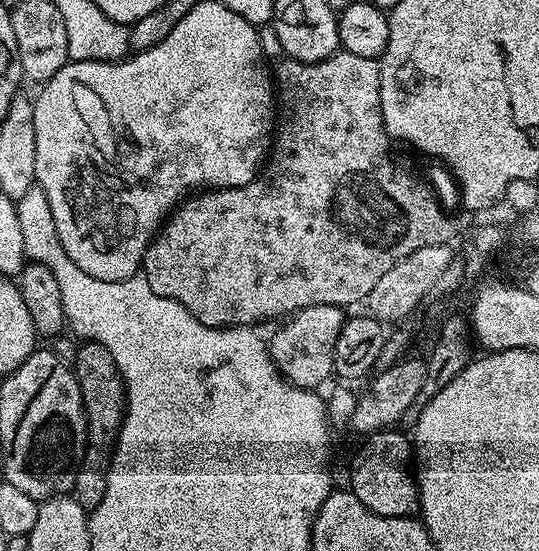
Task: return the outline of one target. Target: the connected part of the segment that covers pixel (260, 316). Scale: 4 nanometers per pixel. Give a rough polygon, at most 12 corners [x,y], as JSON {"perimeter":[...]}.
{"perimeter":[[378,60],[274,66],[248,185],[141,276],[214,329],[360,304],[467,225],[391,158]]}

